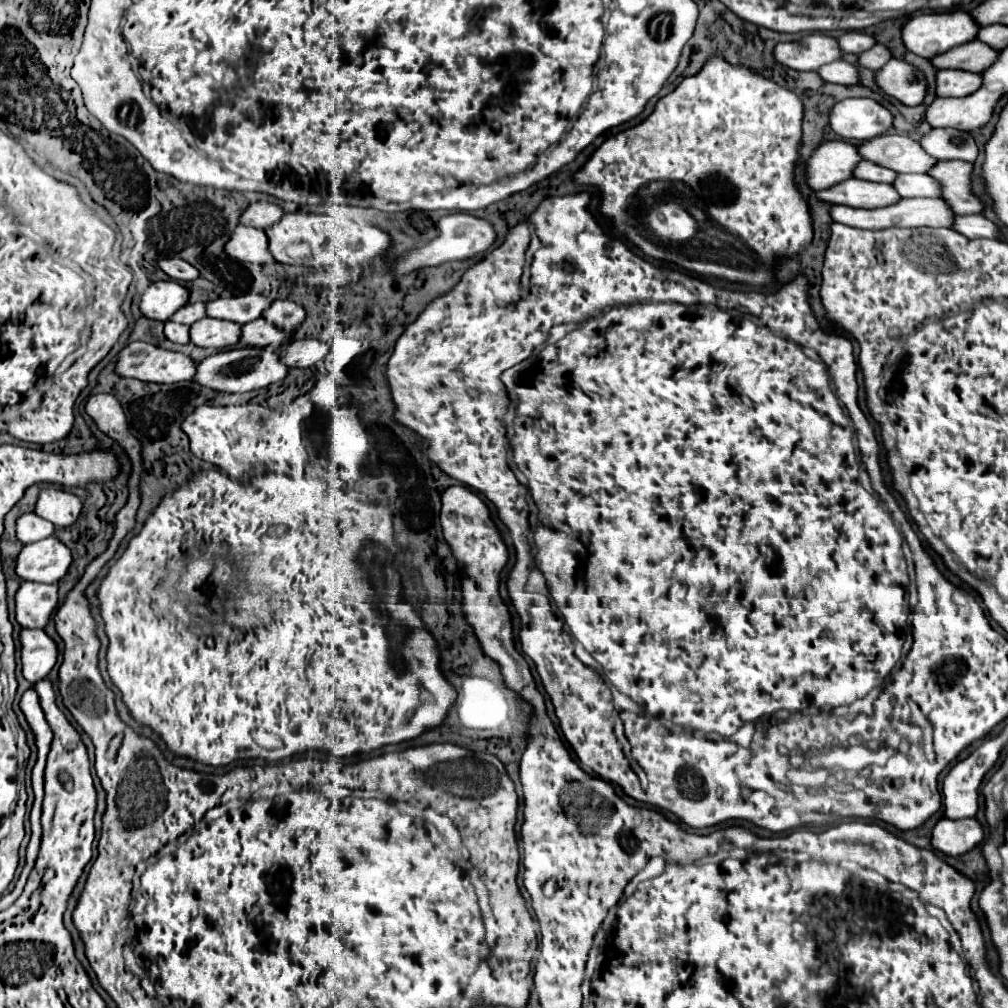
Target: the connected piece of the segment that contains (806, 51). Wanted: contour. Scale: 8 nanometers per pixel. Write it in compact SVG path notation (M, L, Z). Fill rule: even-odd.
M821 33L805 35L799 41L779 43L775 47L777 61L797 71L815 71L827 63L841 59L841 55L843 51L837 45L837 39Z

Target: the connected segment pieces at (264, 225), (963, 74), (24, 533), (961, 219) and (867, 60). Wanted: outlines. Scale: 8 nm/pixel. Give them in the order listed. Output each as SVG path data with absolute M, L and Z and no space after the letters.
M259 201L259 203L251 203L245 209L245 213L241 215L241 223L249 225L249 227L255 227L255 229L269 229L275 223L279 223L281 217L283 217L281 207L277 207L273 203Z
M941 69L937 73L937 97L965 97L977 91L983 83L981 73L961 69Z
M25 513L17 521L17 539L23 543L35 543L51 537L53 533L55 533L55 525L35 513Z
M957 215L953 229L969 239L1003 239L1001 229L983 215Z
M877 43L875 47L871 47L869 51L859 55L859 65L867 67L867 69L873 69L873 71L879 71L889 59L891 59L891 49L887 45Z

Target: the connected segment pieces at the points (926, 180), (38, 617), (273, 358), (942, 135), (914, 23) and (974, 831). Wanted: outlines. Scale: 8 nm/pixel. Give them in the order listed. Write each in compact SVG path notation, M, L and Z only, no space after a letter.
M899 175L893 183L901 197L943 197L943 187L931 175Z
M25 581L15 595L15 619L21 627L43 629L59 607L59 587Z
M243 347L243 349L231 349L221 351L217 355L211 355L197 363L197 375L195 381L211 387L215 391L225 393L247 393L253 389L267 387L271 383L277 383L289 375L289 367L283 363L281 353L275 353L271 349L257 349L257 347Z
M931 129L919 143L935 159L961 159L973 163L979 155L975 139L959 129Z
M951 11L951 13L927 13L927 15L917 15L913 17L905 27L903 27L903 43L905 47L919 55L919 57L927 57L933 59L957 45L969 43L977 37L981 25L973 19L971 13L967 11Z
M941 819L933 829L931 843L945 855L957 857L979 845L983 837L983 825L977 819Z

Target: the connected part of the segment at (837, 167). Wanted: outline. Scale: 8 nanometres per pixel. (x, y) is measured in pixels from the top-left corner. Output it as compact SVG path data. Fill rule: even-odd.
M825 141L819 145L819 149L813 153L813 157L807 161L807 183L815 191L829 189L833 185L839 185L853 177L855 167L863 161L859 149L847 141Z

